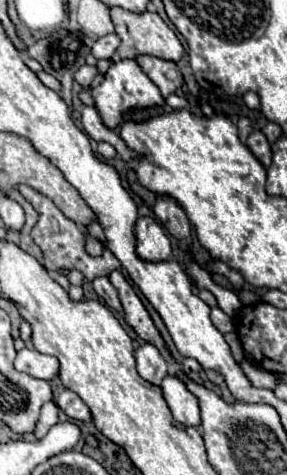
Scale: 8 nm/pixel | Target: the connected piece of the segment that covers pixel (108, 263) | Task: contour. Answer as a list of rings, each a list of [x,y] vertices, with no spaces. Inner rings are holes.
[[[19,185],[19,193],[35,207],[35,211],[39,213],[39,221],[37,225],[33,227],[31,231],[31,237],[33,241],[41,247],[43,251],[43,265],[47,271],[61,271],[61,269],[77,269],[81,271],[89,281],[93,277],[99,277],[99,275],[109,275],[109,269],[121,269],[121,263],[113,257],[113,253],[109,253],[105,249],[105,253],[101,257],[89,257],[85,253],[85,247],[83,247],[83,239],[85,239],[85,229],[83,227],[77,227],[71,219],[67,219],[57,207],[55,203],[45,197],[43,193],[35,191],[33,187],[29,185]]]

